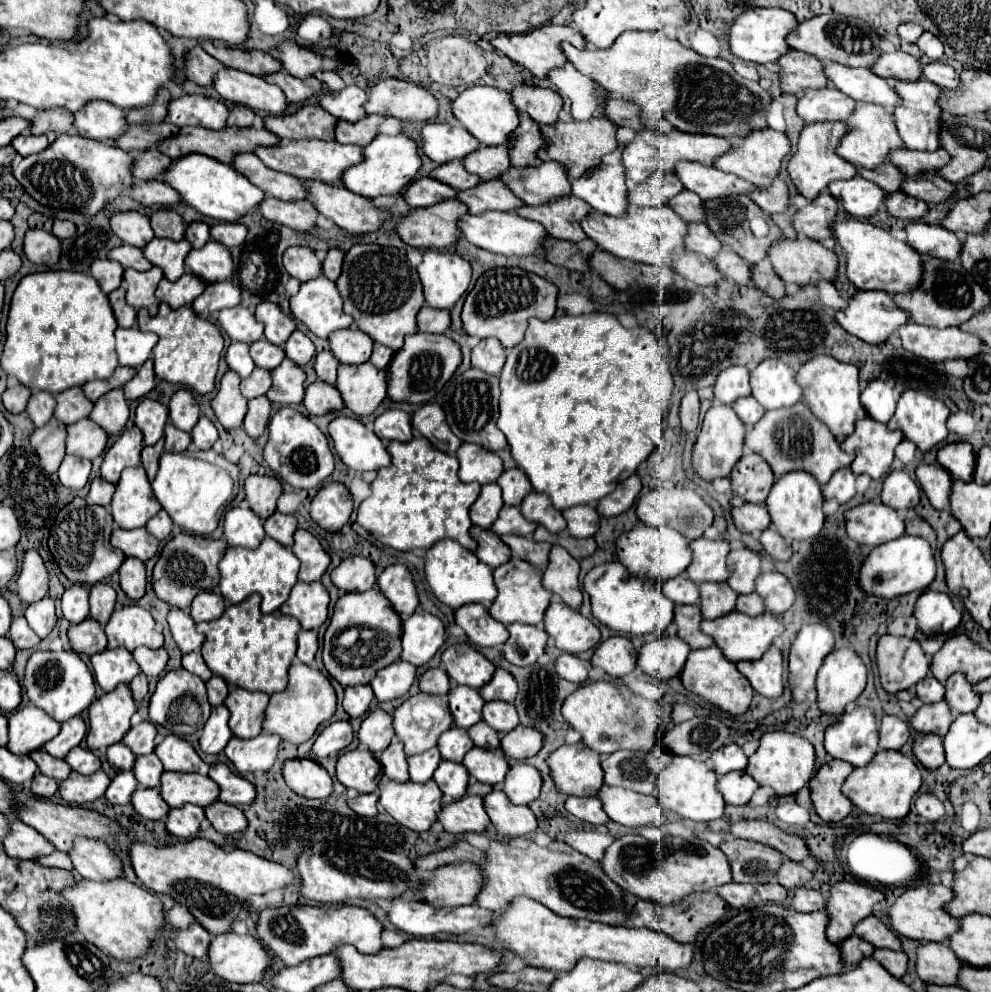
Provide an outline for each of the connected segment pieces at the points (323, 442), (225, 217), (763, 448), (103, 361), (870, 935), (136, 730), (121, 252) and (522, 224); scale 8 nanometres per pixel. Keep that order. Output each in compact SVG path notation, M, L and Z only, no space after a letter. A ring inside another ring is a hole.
M289 406L275 412L269 422L269 440L263 450L263 460L279 480L289 482L293 488L317 488L333 472L333 454L325 434L307 416Z
M185 154L173 160L171 166L163 172L163 182L169 184L187 206L221 222L239 220L251 208L257 208L259 202L265 198L265 194L255 188L245 176L235 172L231 164L221 164L219 160L211 160L209 156L199 154Z
M803 402L789 406L789 408L765 412L765 416L759 420L759 424L755 424L747 432L745 444L767 460L767 464L773 468L775 476L783 476L791 470L805 470L805 472L811 472L819 480L821 486L825 486L839 468L849 466L853 460L853 454L847 454L841 450L841 446L837 444L837 440L829 432L829 428L825 424L821 424L817 418L813 418L809 406ZM805 424L809 426L809 430L799 436L787 434L787 430L785 430L785 426L805 426Z
M47 270L47 272L37 272L37 274L29 274L25 276L15 294L13 294L13 300L11 300L11 308L9 308L9 320L7 320L7 340L5 340L5 346L3 346L3 356L1 356L1 366L7 374L11 376L17 376L17 380L31 388L31 390L47 390L47 392L53 392L53 394L59 394L71 386L83 386L85 382L89 380L97 380L97 378L107 378L113 374L113 370L117 368L117 354L115 354L115 330L117 330L117 320L113 316L113 310L111 310L111 304L109 304L109 298L101 292L99 284L95 282L95 278L91 278L89 274L83 274L83 272L73 272L73 270Z
M869 916L865 920L861 920L857 926L855 926L855 936L863 938L863 940L869 940L875 948L889 948L889 950L901 950L901 942L897 938L897 934L885 926L879 918L875 916Z
M141 722L127 732L123 742L137 756L141 756L141 754L151 754L155 750L155 736L157 736L157 728L151 722Z
M129 244L113 248L109 252L109 258L123 264L123 268L133 268L133 270L149 270L151 268L151 262L143 256L141 248L135 248Z
M497 210L483 212L479 216L465 214L463 218L459 218L457 226L459 226L463 238L467 238L471 244L475 244L487 252L495 252L495 254L503 254L503 256L541 254L541 242L547 236L547 232L541 224L515 216L513 212L497 212Z

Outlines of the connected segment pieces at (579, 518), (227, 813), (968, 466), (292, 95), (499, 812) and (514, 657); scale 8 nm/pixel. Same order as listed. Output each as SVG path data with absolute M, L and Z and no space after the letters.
M591 504L583 506L571 506L563 510L563 516L567 520L567 530L575 538L589 538L599 530L599 512Z
M215 800L211 806L207 806L205 814L213 824L213 828L221 834L235 834L247 828L247 816L243 814L243 810L237 806L225 804L221 800Z
M969 442L945 444L937 452L937 462L953 476L965 482L973 480L975 470L975 450Z
M279 70L279 72L273 72L273 74L261 76L261 78L271 82L271 84L277 84L283 90L287 102L303 102L309 96L321 92L321 82L317 78L313 78L313 76L301 80L301 78L295 78L295 76L287 74L287 72Z
M493 790L483 800L485 800L485 810L499 834L523 836L537 828L537 820L531 808L527 804L523 806L511 804L511 800L503 790Z
M511 624L507 626L509 640L505 642L503 654L515 666L531 666L545 652L547 632L543 626Z

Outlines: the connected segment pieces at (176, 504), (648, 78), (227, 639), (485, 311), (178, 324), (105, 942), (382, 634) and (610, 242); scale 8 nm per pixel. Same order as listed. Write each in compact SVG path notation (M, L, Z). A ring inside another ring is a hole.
M213 450L163 452L159 472L151 482L153 492L171 520L189 534L209 536L219 524L219 510L239 492L241 468Z
M629 30L623 32L615 44L607 50L597 50L597 48L585 48L579 50L571 44L561 44L561 50L565 58L585 76L589 76L595 84L605 88L611 96L635 102L645 114L649 116L663 116L671 126L675 126L681 132L695 132L695 134L713 134L713 136L723 136L723 138L741 138L747 132L761 130L765 128L765 110L771 104L771 96L767 90L759 86L759 82L747 80L739 76L727 60L721 58L707 58L691 48L681 46L677 40L671 40L659 32L637 32Z
M251 594L239 604L229 604L221 618L197 624L197 630L205 634L201 654L215 676L247 690L275 694L287 688L287 668L295 660L301 624L293 616L285 616L281 610L263 614L259 606L261 596Z
M493 268L493 270L487 270L483 276L479 276L475 288L467 294L465 306L463 306L463 328L469 336L479 336L479 338L495 336L505 348L513 348L523 340L527 320L531 316L535 316L539 320L551 320L553 318L555 300L557 300L557 286L551 284L549 280L545 280L537 274L525 272L521 268Z
M163 302L159 305L157 316L149 316L147 308L139 310L137 324L141 330L155 332L159 336L159 342L153 348L157 378L187 386L197 394L209 394L215 388L215 374L223 352L223 336L215 324L197 316L191 306L173 310Z
M81 878L77 884L61 890L61 898L67 902L75 916L75 924L81 934L97 948L107 950L113 958L131 960L143 956L163 926L161 902L147 888L141 888L127 878L115 880L87 880Z
M371 588L361 594L349 592L337 600L323 638L323 664L327 672L343 688L355 684L369 684L371 678L377 674L377 670L397 662L399 654L401 654L401 618L399 614L393 612L391 602L383 592L379 592L379 588ZM349 628L357 628L359 638L351 646L343 646L339 642L339 636Z
M629 204L623 216L607 216L601 212L589 212L581 220L581 228L601 250L633 260L633 262L645 262L653 266L669 266L673 250L683 248L683 236L687 232L687 222L683 222L675 212L671 212L669 206L635 206Z

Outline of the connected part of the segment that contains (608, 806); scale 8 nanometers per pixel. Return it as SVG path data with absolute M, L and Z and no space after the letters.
M603 786L597 794L603 802L603 808L607 816L613 822L619 822L623 826L657 826L661 828L665 824L663 806L659 800L649 794L639 794L623 788Z

